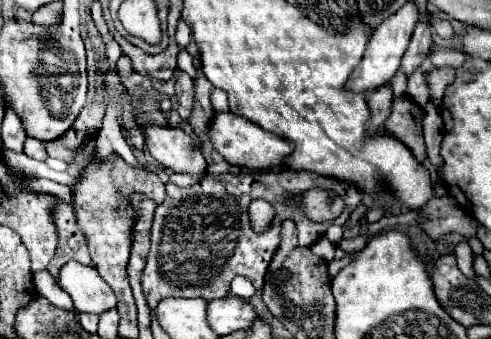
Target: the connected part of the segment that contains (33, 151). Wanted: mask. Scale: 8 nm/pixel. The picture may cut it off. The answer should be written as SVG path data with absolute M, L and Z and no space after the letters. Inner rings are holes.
M26 139L26 143L24 143L24 153L28 155L28 157L32 157L32 159L40 159L40 161L44 161L46 157L48 157L48 153L46 153L46 149L44 149L44 143L40 143L40 141L36 141L36 139Z

